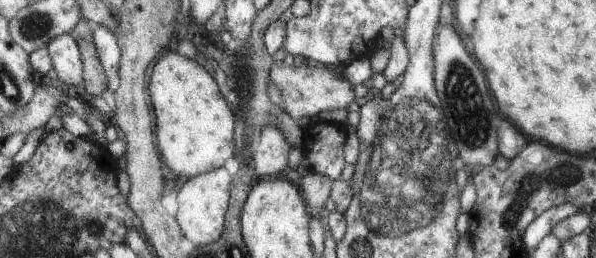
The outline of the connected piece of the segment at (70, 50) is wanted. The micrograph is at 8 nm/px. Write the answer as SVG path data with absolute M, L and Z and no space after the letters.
M70 33L56 37L48 46L60 80L69 88L81 91L84 81L83 56L80 46Z

